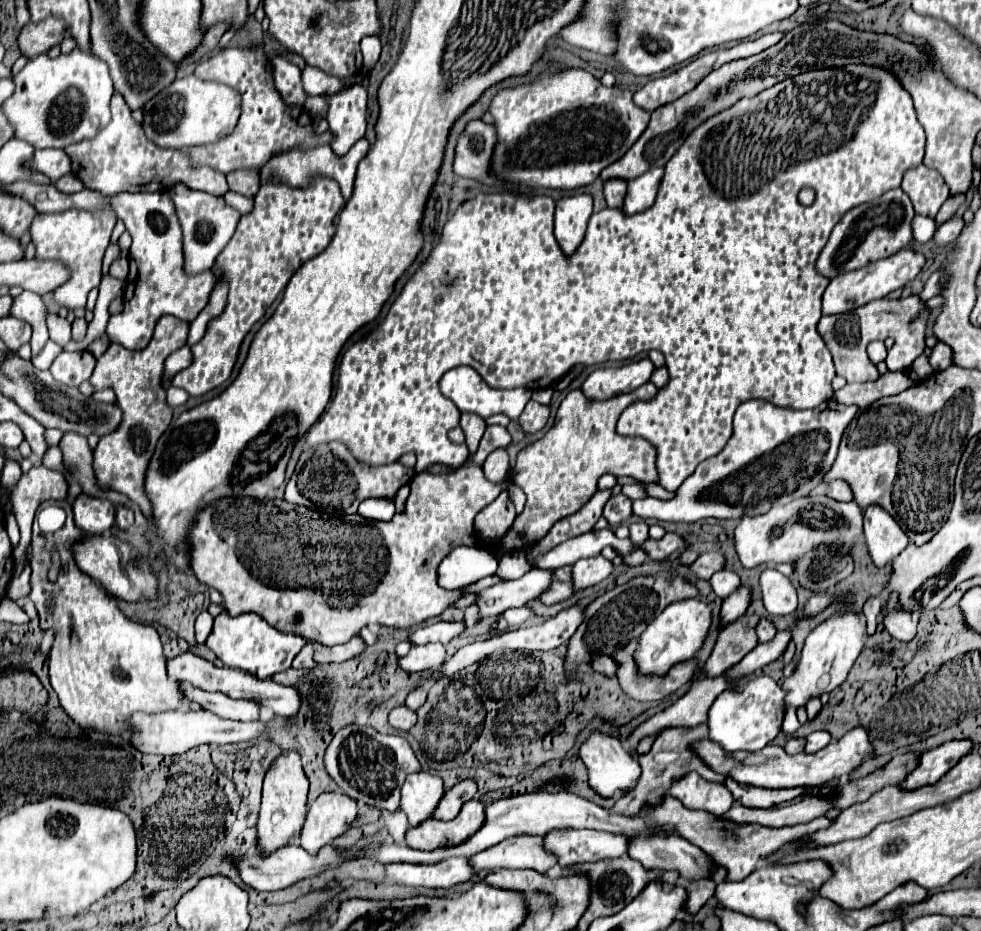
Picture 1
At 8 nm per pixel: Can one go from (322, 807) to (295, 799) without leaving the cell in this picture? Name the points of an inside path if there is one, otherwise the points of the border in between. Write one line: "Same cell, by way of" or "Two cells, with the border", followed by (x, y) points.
Two cells, with the border (300, 835), (302, 834), (304, 823), (306, 822), (308, 803)

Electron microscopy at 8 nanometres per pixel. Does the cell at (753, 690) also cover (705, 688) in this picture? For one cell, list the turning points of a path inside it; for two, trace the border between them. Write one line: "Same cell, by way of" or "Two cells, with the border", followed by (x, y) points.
Two cells, with the border (707, 722), (710, 707), (715, 703), (716, 697), (729, 690), (731, 686), (741, 690), (746, 684), (747, 678)

